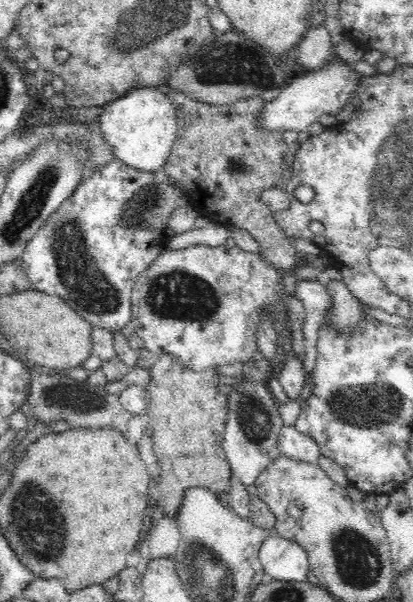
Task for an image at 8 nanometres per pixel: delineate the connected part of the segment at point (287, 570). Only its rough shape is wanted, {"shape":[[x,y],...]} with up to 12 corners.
{"shape":[[276,530],[258,561],[273,580],[302,582],[308,555]]}

